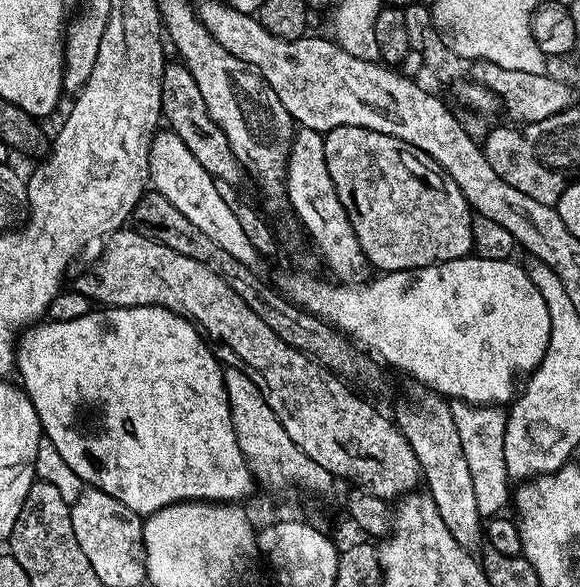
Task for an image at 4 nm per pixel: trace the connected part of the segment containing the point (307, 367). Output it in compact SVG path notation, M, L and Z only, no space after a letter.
M121 229L113 235L108 236L102 250L99 252L99 255L101 255L100 260L96 263L96 272L93 275L82 276L77 283L74 283L75 290L80 291L81 294L96 305L103 305L104 307L165 307L174 313L184 316L186 319L192 320L200 328L200 334L214 348L216 357L220 360L221 364L228 367L237 367L239 371L246 373L246 377L250 377L250 381L254 381L254 385L258 385L262 397L266 397L270 409L274 409L274 417L278 417L278 421L282 421L282 429L286 429L290 441L294 441L294 445L298 445L298 449L302 449L302 453L306 453L306 457L310 457L310 461L318 461L318 465L322 465L322 469L326 469L337 480L345 479L346 482L352 483L348 485L351 485L353 488L368 491L374 497L385 501L399 500L403 496L412 494L413 491L421 486L422 476L420 474L418 457L414 455L414 449L410 447L406 441L406 437L391 418L387 419L382 412L375 411L366 400L359 399L355 395L357 392L345 380L341 379L340 376L335 375L334 372L329 371L328 368L316 362L315 359L312 359L308 355L303 355L298 349L286 345L286 341L282 341L282 337L278 337L278 333L274 333L274 329L270 329L270 325L266 325L266 321L262 321L262 317L258 317L258 313L254 313L254 309L250 309L250 305L246 305L246 301L242 301L242 297L238 297L238 293L234 293L232 286L218 273L214 273L214 269L210 269L205 263L194 261L194 257L186 257L182 253L178 253L167 243L159 243L156 239L143 235L138 229L128 230Z

